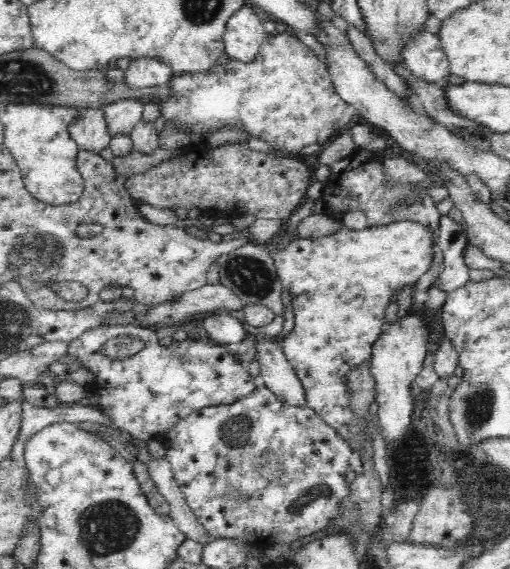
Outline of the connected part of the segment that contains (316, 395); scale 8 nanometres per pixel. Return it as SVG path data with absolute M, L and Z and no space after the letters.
M400 220L392 222L388 225L382 225L378 227L367 227L364 230L350 230L347 227L343 227L337 234L333 236L328 236L324 238L296 238L289 242L288 246L281 249L279 248L280 236L274 238L265 247L269 250L269 253L275 261L278 275L282 280L282 285L284 290L288 290L292 295L292 306L295 314L295 323L292 332L286 336L283 342L283 352L288 360L288 363L295 369L296 375L302 381L304 385L306 396L308 399L308 407L313 408L318 416L322 417L324 422L328 423L332 428L336 429L348 444L352 443L362 443L363 435L359 434L357 427L355 426L355 421L353 420L353 412L349 407L349 395L347 394L347 386L345 385L345 380L343 376L346 375L352 368L356 368L358 364L362 364L363 361L371 360L371 348L373 347L374 341L377 336L383 331L384 326L387 322L384 320L384 311L386 307L390 304L391 299L394 296L396 290L400 290L402 286L406 284L412 284L416 280L420 279L422 274L424 274L432 265L432 260L434 260L434 252L437 249L437 242L435 242L435 234L432 229L427 228L424 224L414 220Z

